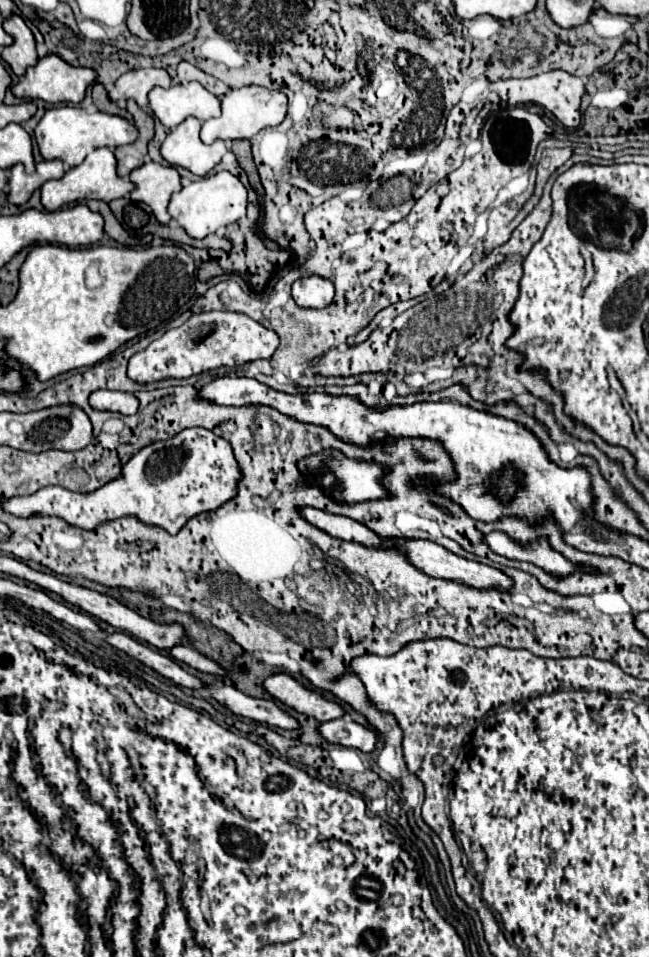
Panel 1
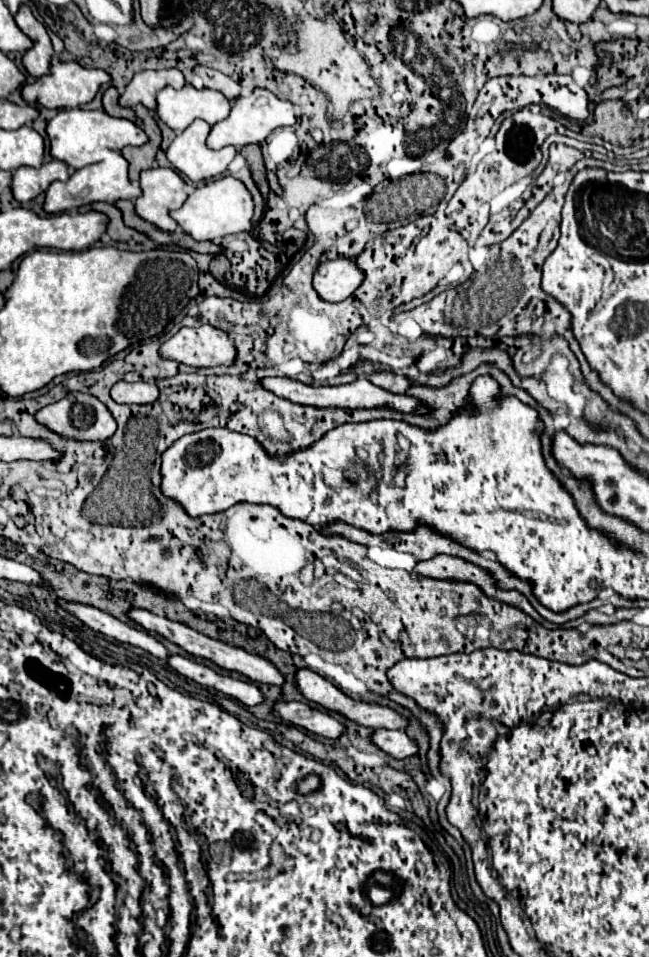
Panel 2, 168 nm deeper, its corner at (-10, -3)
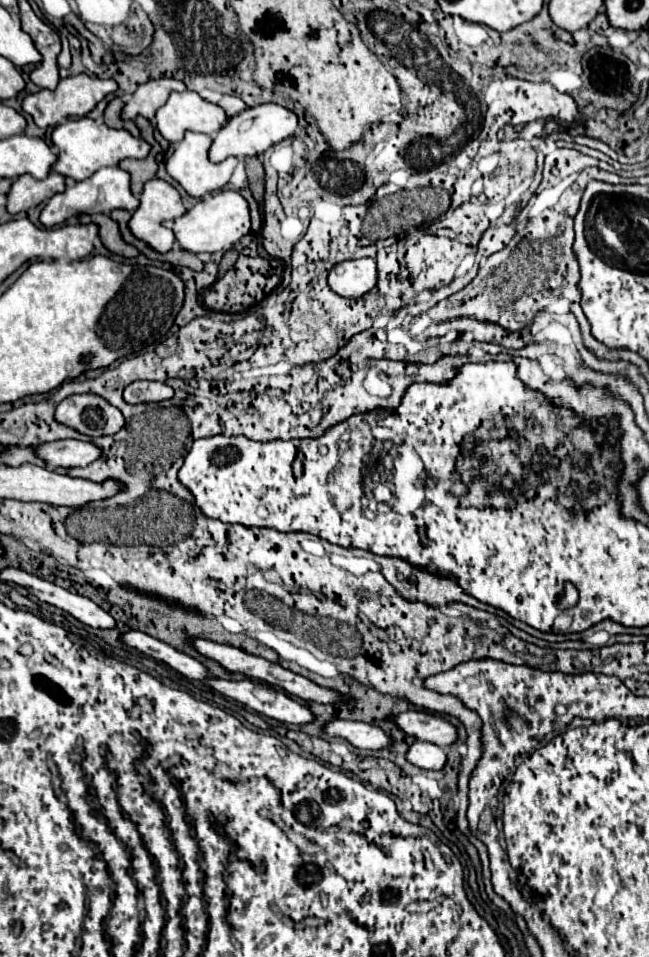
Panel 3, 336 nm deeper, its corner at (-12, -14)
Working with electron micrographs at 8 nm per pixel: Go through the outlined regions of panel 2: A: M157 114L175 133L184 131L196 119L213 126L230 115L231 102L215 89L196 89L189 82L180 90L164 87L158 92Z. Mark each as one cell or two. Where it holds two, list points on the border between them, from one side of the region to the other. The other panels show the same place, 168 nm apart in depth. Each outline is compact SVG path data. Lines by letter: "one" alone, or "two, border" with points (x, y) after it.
A: one

